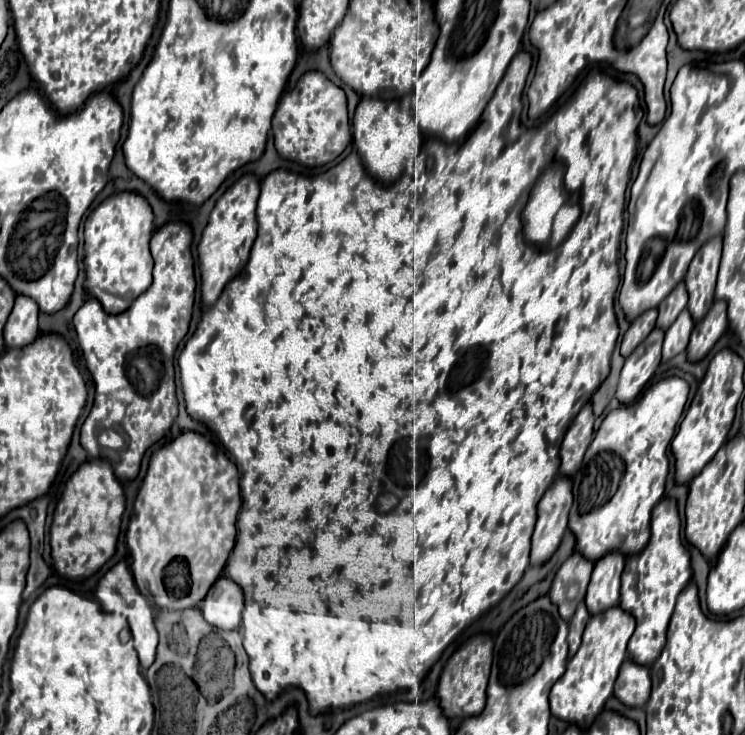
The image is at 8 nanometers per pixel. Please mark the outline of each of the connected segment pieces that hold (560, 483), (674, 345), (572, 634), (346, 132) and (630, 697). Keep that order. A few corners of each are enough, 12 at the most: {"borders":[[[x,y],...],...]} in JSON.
{"borders":[[[559,475],[537,505],[531,565],[561,543],[573,503]],[[687,309],[665,331],[663,361],[687,349],[693,319]],[[579,603],[569,621],[567,637],[569,657],[581,645],[589,611]],[[307,71],[279,99],[275,149],[309,167],[351,141],[345,91]],[[623,661],[615,697],[627,707],[643,707],[649,669]]]}

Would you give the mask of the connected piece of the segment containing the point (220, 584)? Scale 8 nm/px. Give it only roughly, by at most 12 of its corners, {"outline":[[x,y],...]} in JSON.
{"outline":[[219,577],[199,605],[219,629],[241,625],[243,591]]}

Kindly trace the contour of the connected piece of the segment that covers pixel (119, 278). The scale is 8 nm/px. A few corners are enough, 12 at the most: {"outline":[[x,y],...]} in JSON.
{"outline":[[133,191],[85,221],[85,287],[107,313],[149,289],[153,211]]}

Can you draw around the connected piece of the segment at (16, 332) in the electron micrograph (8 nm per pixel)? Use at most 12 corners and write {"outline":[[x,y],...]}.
{"outline":[[17,295],[3,331],[7,347],[29,345],[39,335],[39,307]]}

